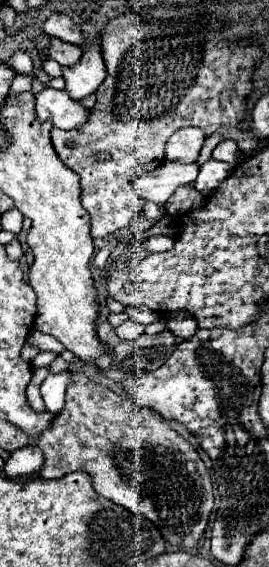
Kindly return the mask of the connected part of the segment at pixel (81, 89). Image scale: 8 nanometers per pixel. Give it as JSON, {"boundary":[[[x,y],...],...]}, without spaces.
{"boundary":[[[100,39],[90,49],[84,51],[80,63],[64,67],[66,91],[74,101],[92,95],[102,85],[104,77],[106,77],[106,67],[100,55]]]}

